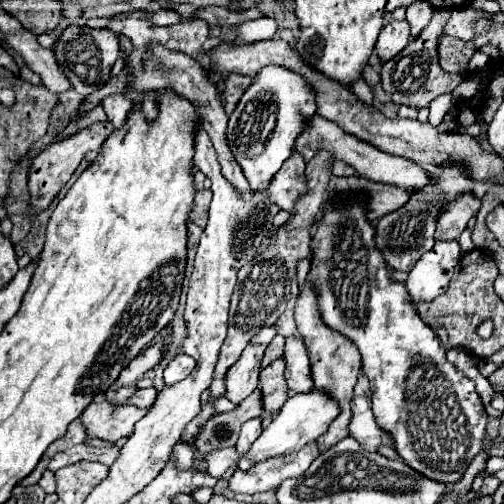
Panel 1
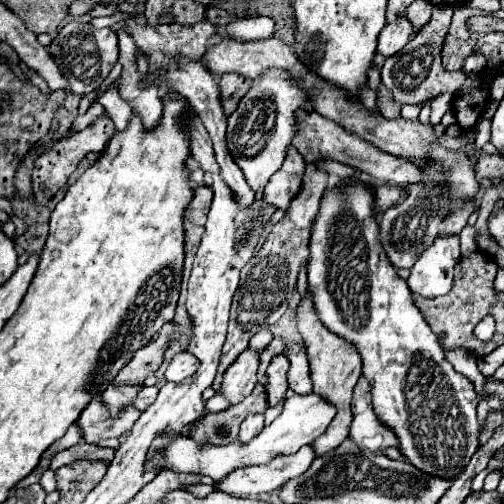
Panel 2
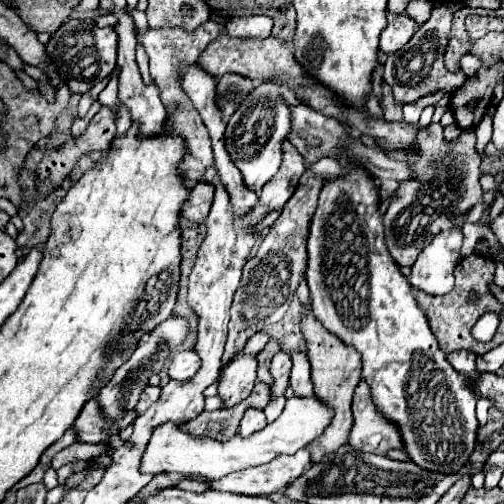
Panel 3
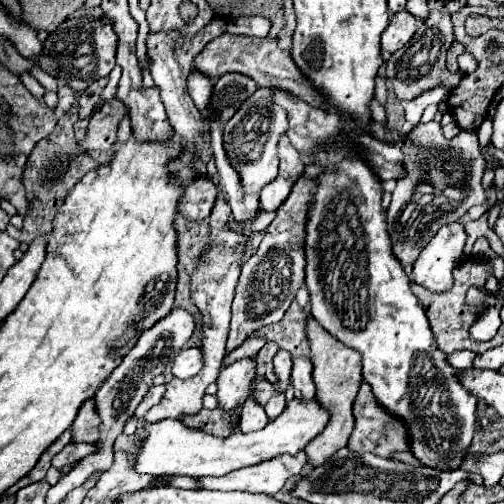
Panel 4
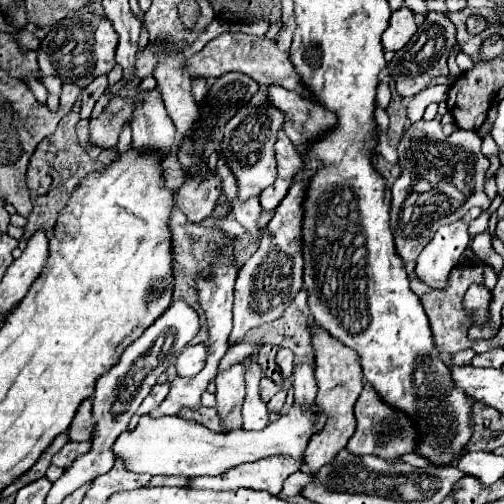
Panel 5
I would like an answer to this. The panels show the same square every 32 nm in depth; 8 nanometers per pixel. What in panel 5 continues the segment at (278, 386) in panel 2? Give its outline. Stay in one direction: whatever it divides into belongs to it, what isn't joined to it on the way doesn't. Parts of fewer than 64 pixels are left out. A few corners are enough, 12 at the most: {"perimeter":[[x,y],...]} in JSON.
{"perimeter":[[288,348],[276,354],[276,366],[282,380],[290,378],[294,354]]}

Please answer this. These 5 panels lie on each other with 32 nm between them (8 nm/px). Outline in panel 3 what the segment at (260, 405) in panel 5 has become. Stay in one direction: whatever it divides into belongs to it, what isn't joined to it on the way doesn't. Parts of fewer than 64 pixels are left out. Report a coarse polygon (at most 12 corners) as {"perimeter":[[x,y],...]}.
{"perimeter":[[248,410],[240,422],[240,436],[266,426],[262,410]]}

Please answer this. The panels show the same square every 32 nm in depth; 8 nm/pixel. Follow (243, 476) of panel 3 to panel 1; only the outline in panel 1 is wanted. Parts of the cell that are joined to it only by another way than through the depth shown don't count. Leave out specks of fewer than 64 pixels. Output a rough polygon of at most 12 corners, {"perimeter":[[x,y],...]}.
{"perimeter":[[310,442],[292,456],[274,456],[228,480],[232,492],[276,490],[320,456]]}

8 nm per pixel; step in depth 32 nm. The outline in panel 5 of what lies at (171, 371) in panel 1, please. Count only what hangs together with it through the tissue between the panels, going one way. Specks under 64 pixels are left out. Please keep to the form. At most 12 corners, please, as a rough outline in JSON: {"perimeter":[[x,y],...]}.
{"perimeter":[[204,344],[176,356],[176,374],[196,376],[204,368]]}

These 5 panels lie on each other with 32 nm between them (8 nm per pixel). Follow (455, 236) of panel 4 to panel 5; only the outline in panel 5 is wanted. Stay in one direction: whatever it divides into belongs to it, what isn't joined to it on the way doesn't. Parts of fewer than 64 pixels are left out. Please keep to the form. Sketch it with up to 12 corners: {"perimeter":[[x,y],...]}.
{"perimeter":[[464,220],[442,226],[420,252],[416,278],[446,288],[468,240]]}

